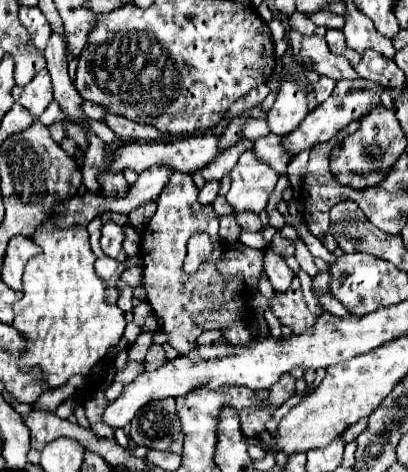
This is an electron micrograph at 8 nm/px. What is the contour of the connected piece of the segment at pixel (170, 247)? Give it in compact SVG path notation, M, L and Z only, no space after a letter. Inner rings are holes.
M174 172L170 176L170 184L162 190L162 194L158 196L158 210L156 214L150 218L148 226L142 232L142 242L140 242L140 258L142 258L142 268L144 268L144 278L142 284L146 288L146 296L148 296L148 304L154 310L156 318L162 324L162 330L170 336L168 344L174 346L180 354L188 354L192 350L196 350L196 338L206 332L206 330L224 330L224 336L228 338L228 344L252 344L256 338L252 338L250 330L248 330L248 296L242 294L244 292L244 282L240 276L224 276L214 268L214 262L222 256L224 248L218 242L218 214L214 212L212 206L202 206L198 202L198 188L192 182L190 174L184 172ZM196 232L206 232L210 236L210 240L214 240L214 250L208 258L208 262L200 264L200 268L196 270L196 274L186 274L182 272L182 264L186 258L186 242L192 234Z

